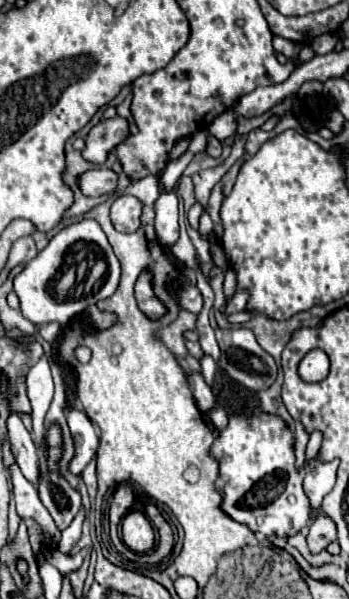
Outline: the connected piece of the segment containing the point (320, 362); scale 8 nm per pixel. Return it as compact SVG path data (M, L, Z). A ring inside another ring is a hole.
M315 348L303 356L297 372L303 382L321 382L329 374L329 356L323 350Z

